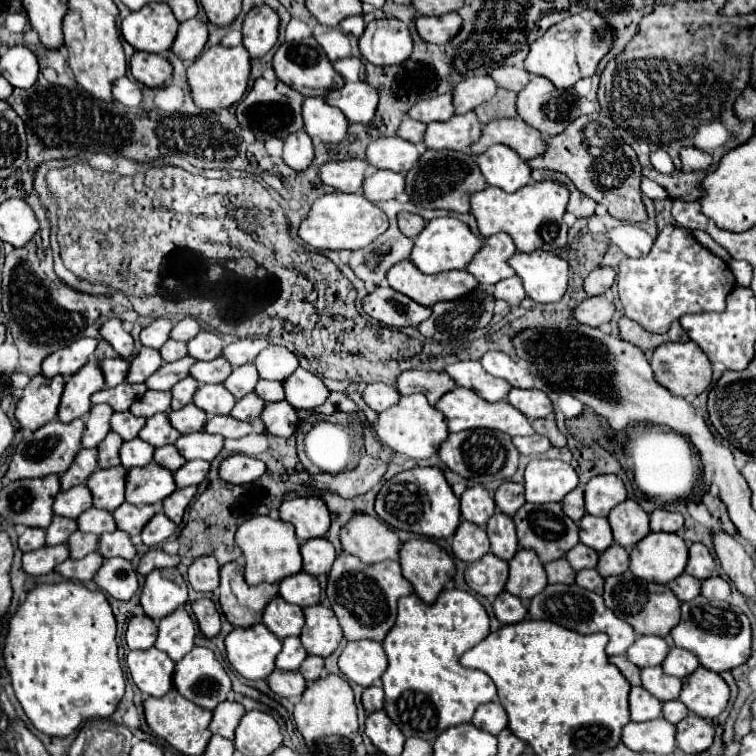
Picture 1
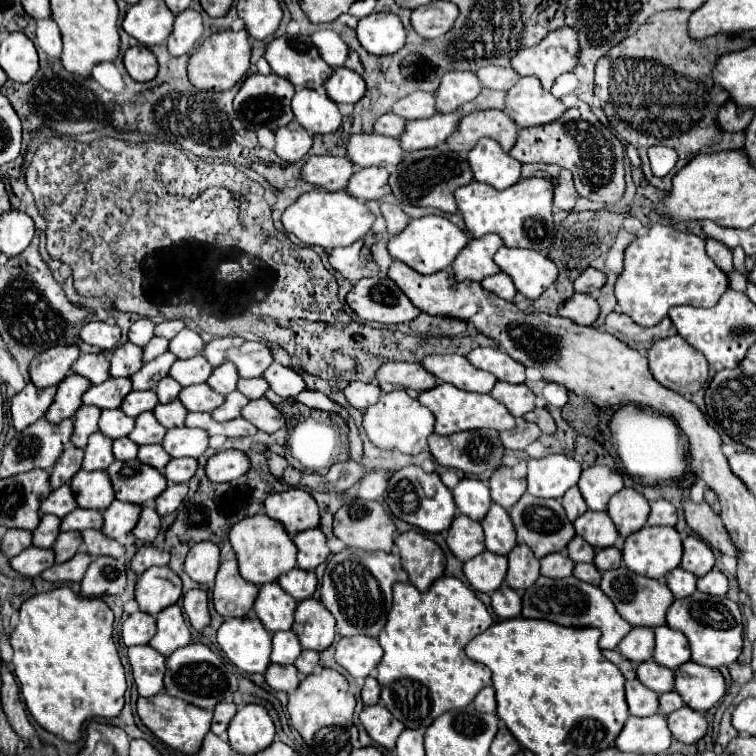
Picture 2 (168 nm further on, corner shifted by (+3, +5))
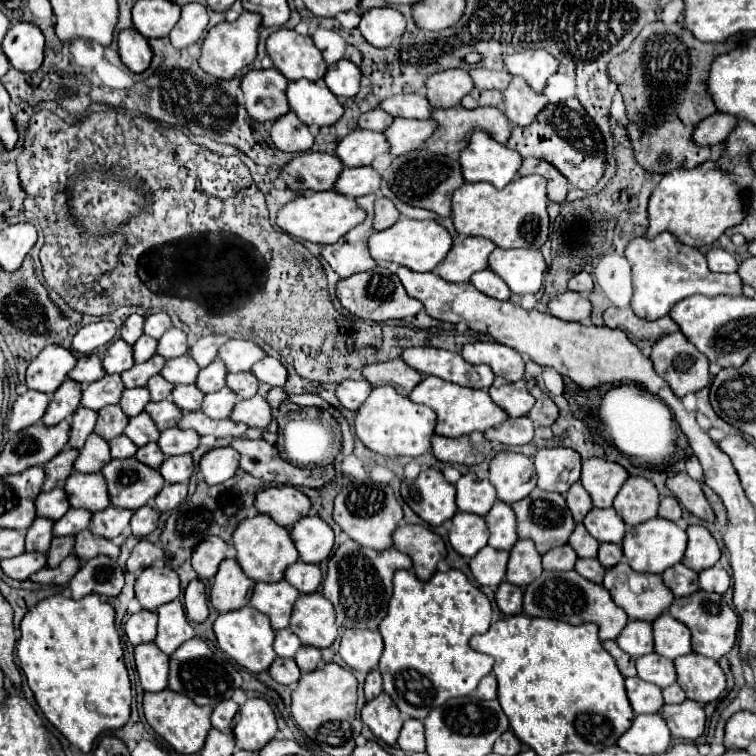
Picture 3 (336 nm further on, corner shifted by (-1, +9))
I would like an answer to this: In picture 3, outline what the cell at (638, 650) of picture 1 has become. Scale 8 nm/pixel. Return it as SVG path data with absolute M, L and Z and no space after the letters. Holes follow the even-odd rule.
M630 620L622 634L618 636L618 646L634 658L654 652L654 638L652 638L652 624L642 620Z

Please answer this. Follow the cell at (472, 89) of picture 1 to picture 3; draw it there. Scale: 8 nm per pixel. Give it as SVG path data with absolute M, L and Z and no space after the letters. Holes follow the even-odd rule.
M452 68L452 70L432 74L426 80L426 88L428 88L430 106L434 110L442 110L442 108L458 106L460 100L472 92L474 82L468 70Z

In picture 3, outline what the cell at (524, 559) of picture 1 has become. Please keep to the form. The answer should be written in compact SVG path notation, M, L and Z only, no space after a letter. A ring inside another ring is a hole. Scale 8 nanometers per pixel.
M518 540L510 550L506 580L516 586L528 586L542 574L540 554L536 552L532 540Z

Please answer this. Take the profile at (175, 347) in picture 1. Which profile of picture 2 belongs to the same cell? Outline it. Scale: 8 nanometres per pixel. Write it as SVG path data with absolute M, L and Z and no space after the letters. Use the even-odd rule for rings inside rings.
M152 338L144 348L142 348L142 360L150 362L156 356L164 354L168 350L168 340L166 338Z

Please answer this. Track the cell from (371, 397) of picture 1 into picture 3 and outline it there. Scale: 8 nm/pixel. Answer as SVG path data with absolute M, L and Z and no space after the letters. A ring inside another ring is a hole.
M344 380L338 388L336 388L336 396L340 400L340 404L348 410L358 410L364 400L370 396L372 386L366 380Z

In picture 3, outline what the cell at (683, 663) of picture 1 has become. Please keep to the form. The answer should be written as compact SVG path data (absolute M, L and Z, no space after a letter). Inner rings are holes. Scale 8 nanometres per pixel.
M668 612L658 616L652 622L652 628L654 628L654 646L660 656L674 660L678 656L692 652L688 628L680 624L676 618L668 616Z

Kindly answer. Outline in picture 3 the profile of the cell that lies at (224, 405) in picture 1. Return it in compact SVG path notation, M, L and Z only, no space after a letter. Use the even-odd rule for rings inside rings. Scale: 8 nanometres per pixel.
M184 384L184 386L174 386L172 390L172 400L184 410L184 412L192 412L192 410L200 410L202 408L202 400L204 400L204 392L198 390L196 384Z

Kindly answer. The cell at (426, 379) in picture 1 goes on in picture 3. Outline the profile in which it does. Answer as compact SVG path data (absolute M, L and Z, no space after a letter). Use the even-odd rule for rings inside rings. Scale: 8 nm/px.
M402 358L398 360L388 360L388 362L376 362L364 368L364 378L372 386L384 386L390 384L398 388L402 394L408 394L414 386L420 384L424 378L418 370L408 366Z

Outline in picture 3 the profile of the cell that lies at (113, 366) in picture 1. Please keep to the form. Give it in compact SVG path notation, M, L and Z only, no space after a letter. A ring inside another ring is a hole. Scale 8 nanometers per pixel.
M82 354L78 356L78 364L76 368L72 368L72 372L68 372L68 378L80 382L80 384L90 384L96 382L104 376L104 368L102 368L102 360L96 354Z

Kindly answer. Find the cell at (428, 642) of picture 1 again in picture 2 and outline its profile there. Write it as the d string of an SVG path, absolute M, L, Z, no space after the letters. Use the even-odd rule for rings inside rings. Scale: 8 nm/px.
M440 576L426 592L416 590L410 582L394 584L394 604L388 612L386 626L382 628L378 642L384 648L384 656L376 668L376 680L382 686L384 706L406 726L424 732L440 714L452 708L468 706L474 696L490 684L490 672L484 664L470 660L464 654L464 646L492 624L486 606L476 594L458 578Z

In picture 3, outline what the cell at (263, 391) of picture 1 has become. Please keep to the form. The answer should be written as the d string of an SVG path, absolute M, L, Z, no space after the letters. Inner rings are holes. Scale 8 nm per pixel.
M240 372L240 374L228 374L226 386L232 388L240 398L252 398L258 392L258 378L252 376L252 372Z

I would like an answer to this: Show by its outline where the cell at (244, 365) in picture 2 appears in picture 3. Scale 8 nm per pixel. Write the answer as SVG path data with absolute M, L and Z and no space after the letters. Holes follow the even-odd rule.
M230 340L220 348L220 358L224 360L228 372L248 372L264 356L266 352L250 340Z

